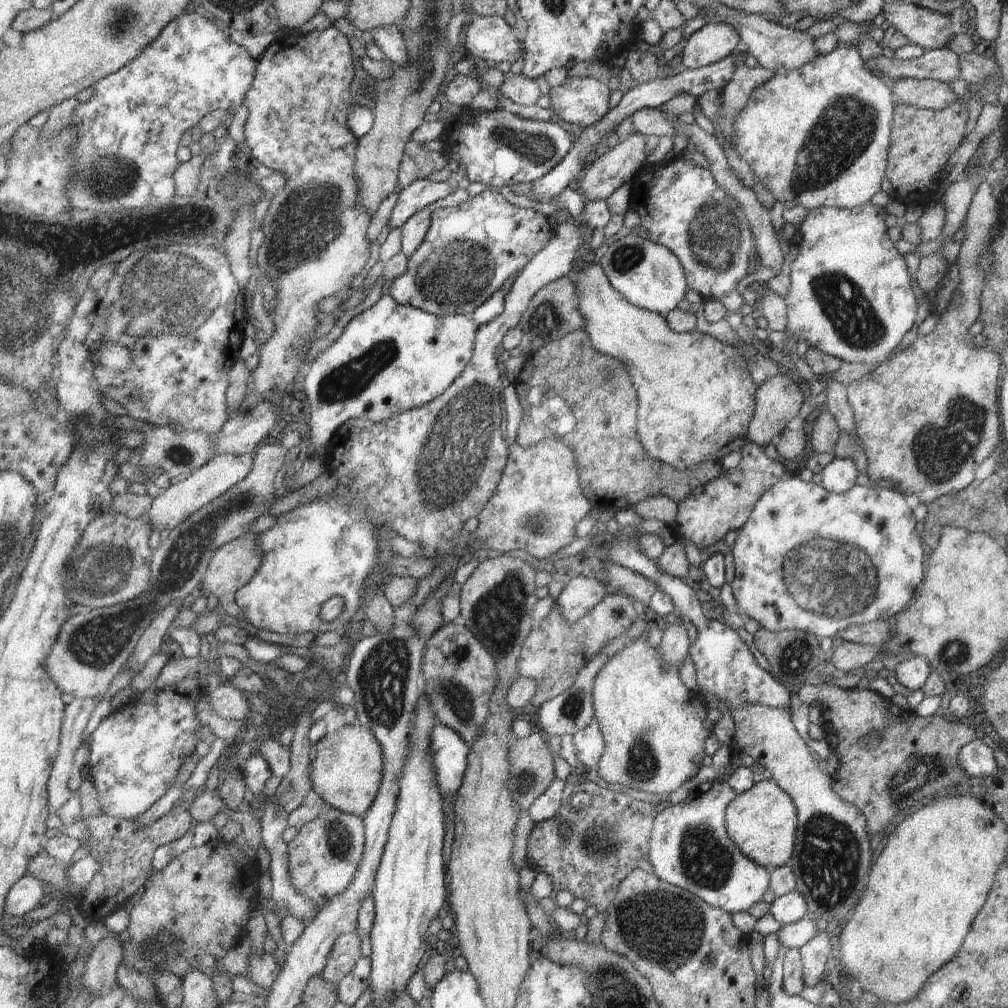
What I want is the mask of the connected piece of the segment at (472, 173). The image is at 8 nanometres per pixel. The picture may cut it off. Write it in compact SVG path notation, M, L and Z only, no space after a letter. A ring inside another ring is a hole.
M504 108L482 112L464 124L454 116L448 124L444 150L458 164L465 166L471 182L500 189L514 184L533 184L550 174L568 157L575 146L570 132L554 121L533 121L512 114Z

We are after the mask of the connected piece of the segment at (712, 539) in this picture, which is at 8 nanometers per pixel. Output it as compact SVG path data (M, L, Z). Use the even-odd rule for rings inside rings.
M752 442L747 443L741 450L741 461L736 468L725 470L722 476L704 486L696 486L693 493L679 503L680 514L676 520L679 526L679 542L684 545L694 543L696 548L703 551L722 540L728 532L742 530L764 491L772 488L786 475L782 465L770 459L764 453L763 447Z

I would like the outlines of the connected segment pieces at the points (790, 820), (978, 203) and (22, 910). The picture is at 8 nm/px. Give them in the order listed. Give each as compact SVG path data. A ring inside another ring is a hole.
M771 779L737 795L725 814L726 830L746 858L764 868L787 865L792 858L798 828L797 810L792 799Z
M986 180L978 184L976 188L976 194L970 202L970 208L968 208L968 214L964 218L962 229L965 230L966 236L962 238L962 246L960 246L960 252L958 252L958 258L956 264L959 267L959 279L952 298L948 302L946 310L938 314L938 320L935 328L927 335L919 335L911 346L908 346L905 350L902 350L900 354L896 354L896 358L887 359L876 370L870 372L860 378L860 380L850 382L846 384L848 404L852 406L854 410L854 424L856 425L856 434L861 441L861 447L865 452L865 459L868 462L868 468L866 470L866 476L869 478L869 482L874 483L876 486L880 486L878 482L892 482L892 490L900 492L900 494L915 494L920 502L929 505L934 500L938 500L940 496L946 494L954 494L955 492L962 492L966 490L968 486L976 480L976 470L989 456L995 456L998 451L998 444L1002 439L1001 434L1001 416L999 415L999 381L1001 380L1000 364L1002 364L1001 356L998 356L996 352L988 350L983 346L974 346L972 344L973 336L970 335L970 327L974 322L978 320L980 316L980 304L981 304L981 292L983 287L987 287L987 280L985 280L985 273L980 270L980 262L982 262L982 252L984 248L989 246L992 242L990 237L990 229L992 226L998 224L998 200L992 195L991 184L988 184Z
M28 874L10 891L6 912L12 916L28 916L42 906L44 895L44 882Z

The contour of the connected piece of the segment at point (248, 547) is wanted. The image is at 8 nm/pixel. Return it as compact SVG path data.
M248 533L222 546L212 558L200 593L236 596L246 588L264 564L264 552L258 548L260 536L262 533Z

